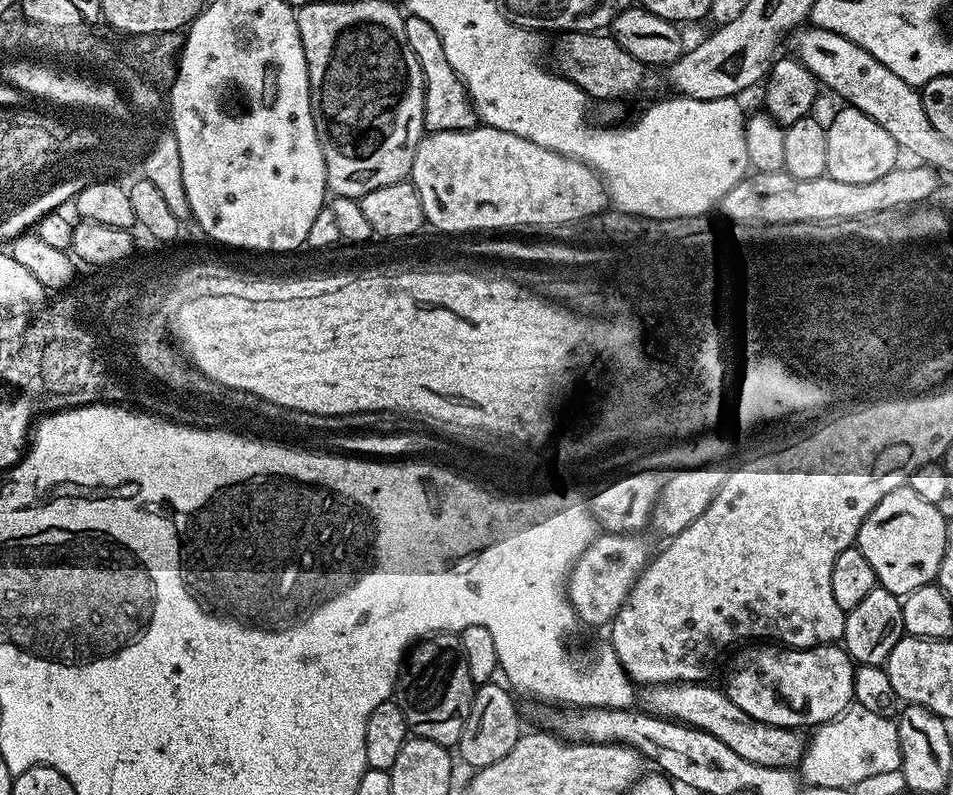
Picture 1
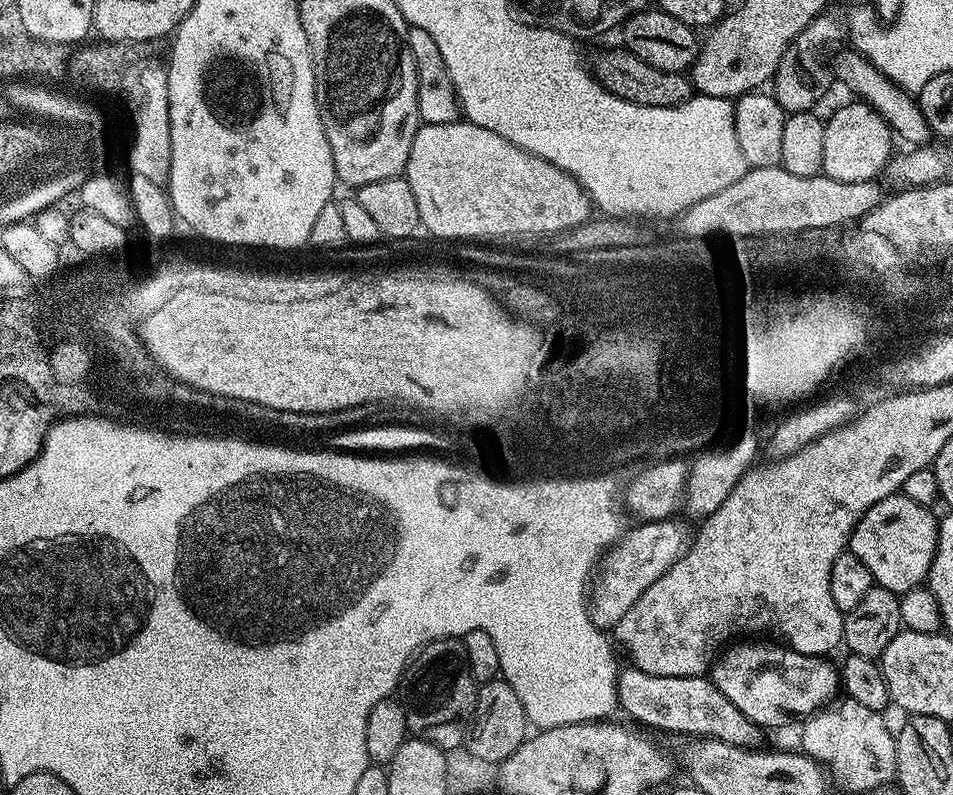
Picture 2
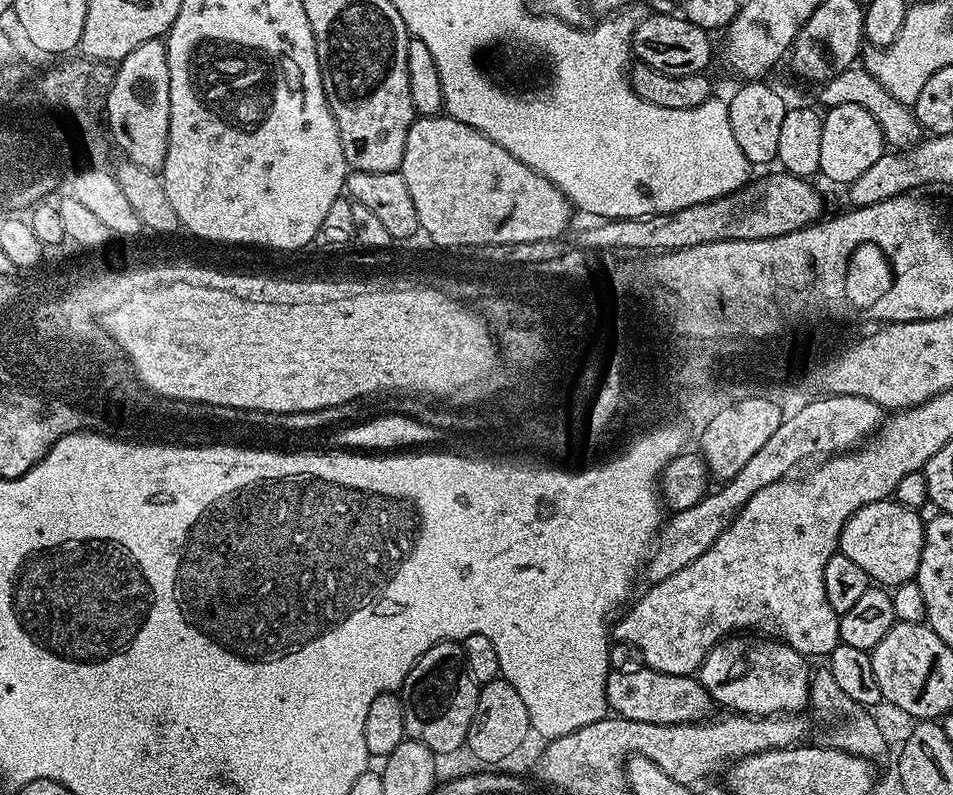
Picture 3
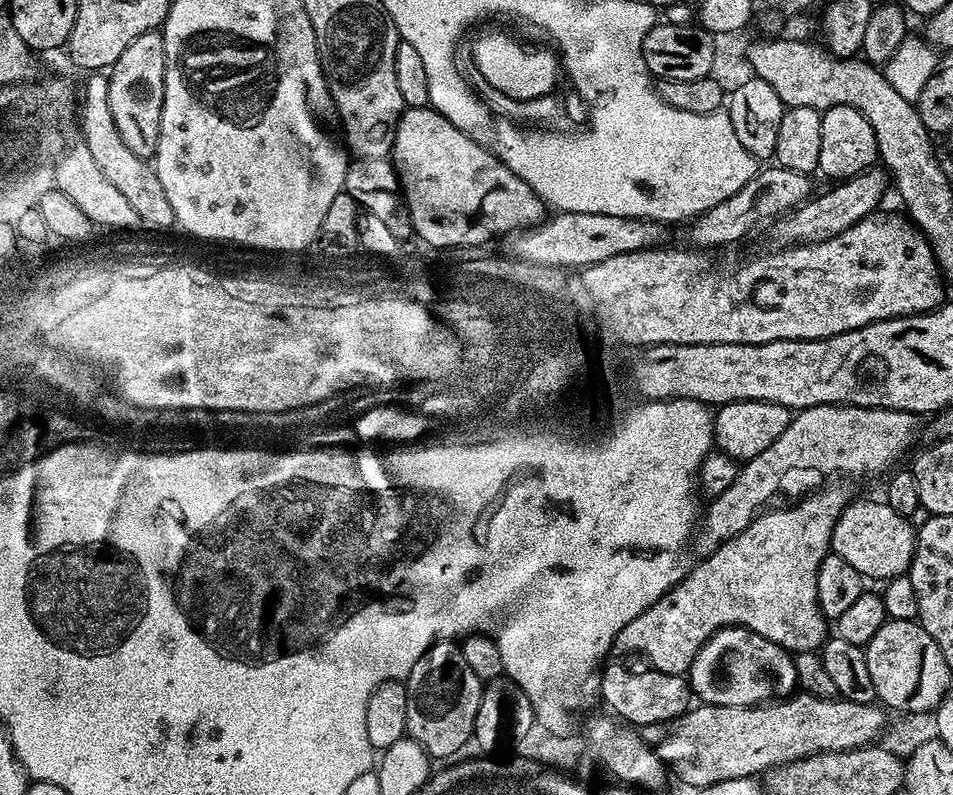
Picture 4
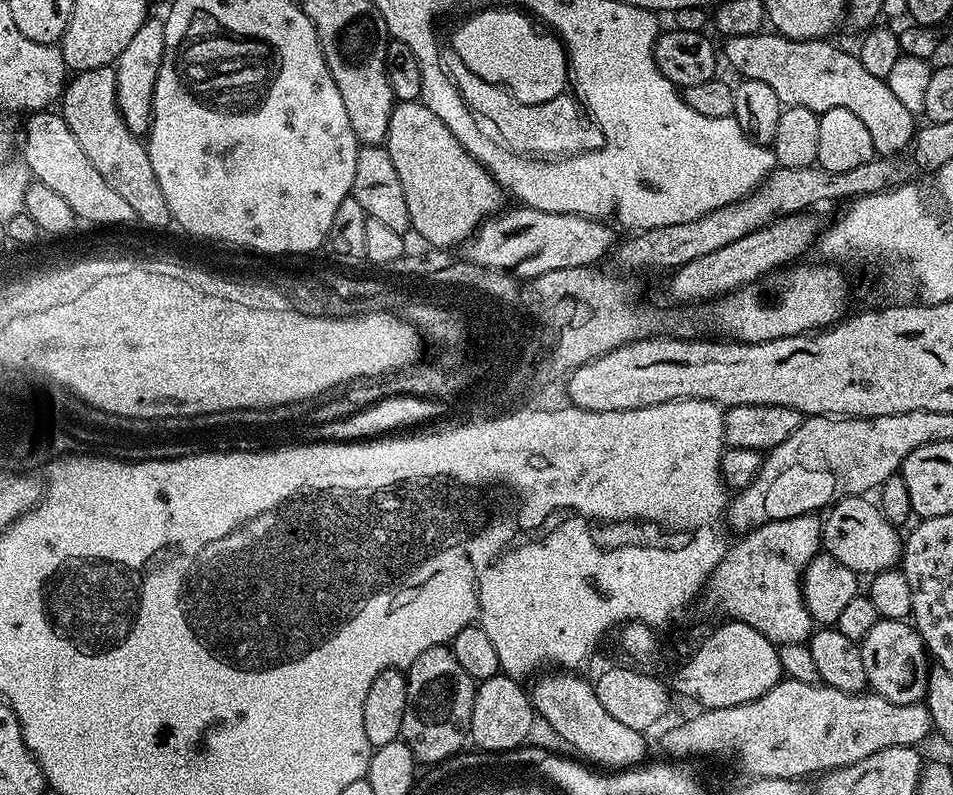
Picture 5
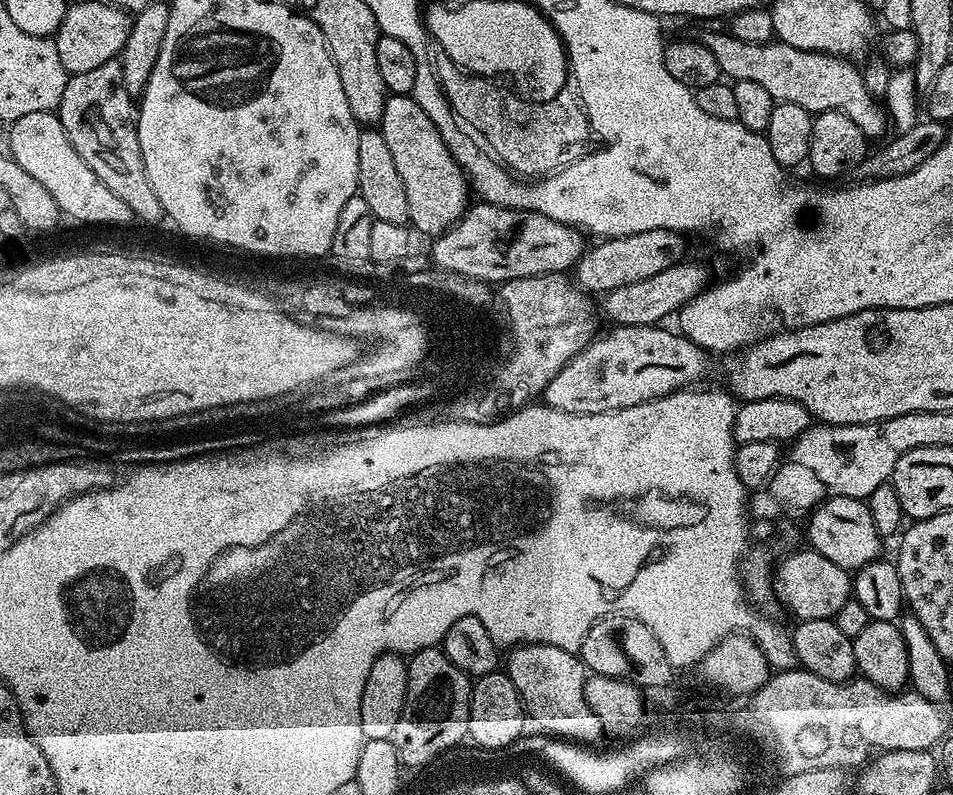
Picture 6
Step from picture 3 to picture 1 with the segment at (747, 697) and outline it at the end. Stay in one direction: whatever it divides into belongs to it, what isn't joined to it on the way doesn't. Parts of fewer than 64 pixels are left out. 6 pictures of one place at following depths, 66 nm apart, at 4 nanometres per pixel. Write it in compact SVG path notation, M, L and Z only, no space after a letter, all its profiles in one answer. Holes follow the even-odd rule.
M770 644L750 647L735 658L724 685L731 701L750 717L780 728L814 728L833 720L853 703L856 666L841 645L802 649Z

